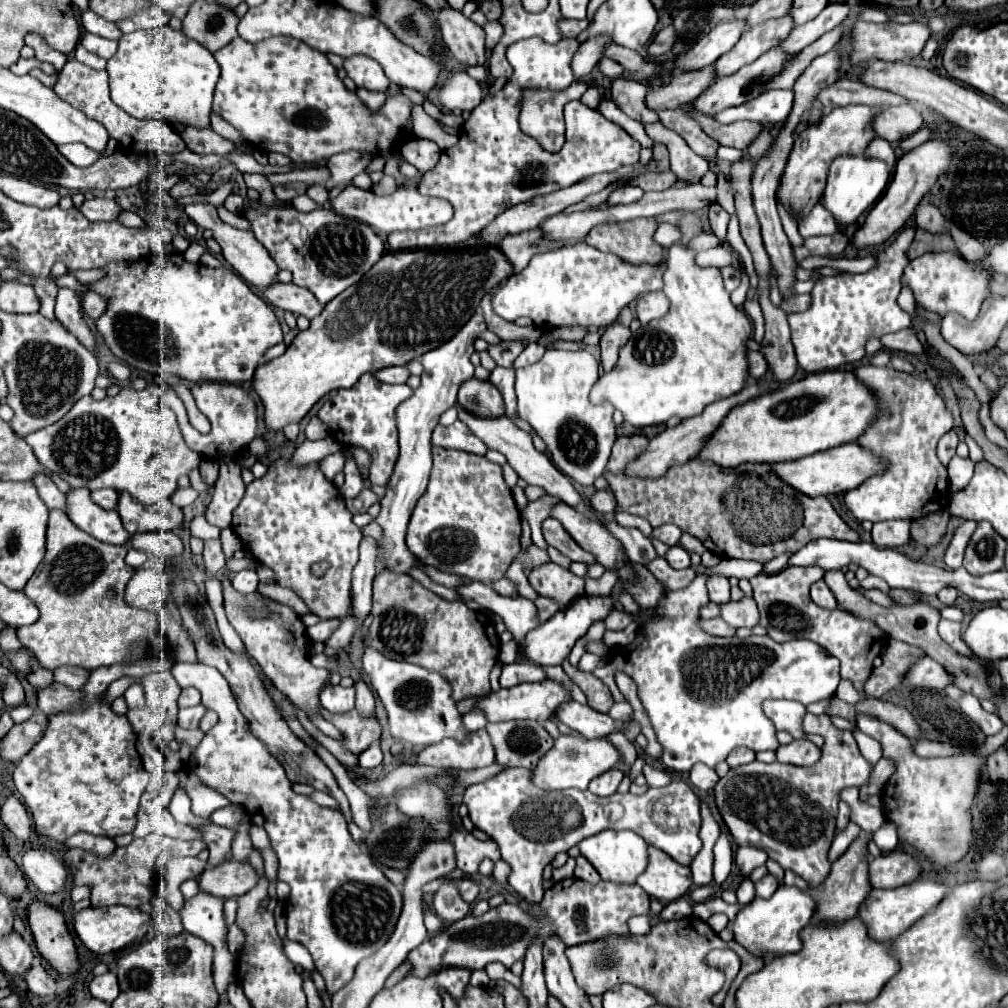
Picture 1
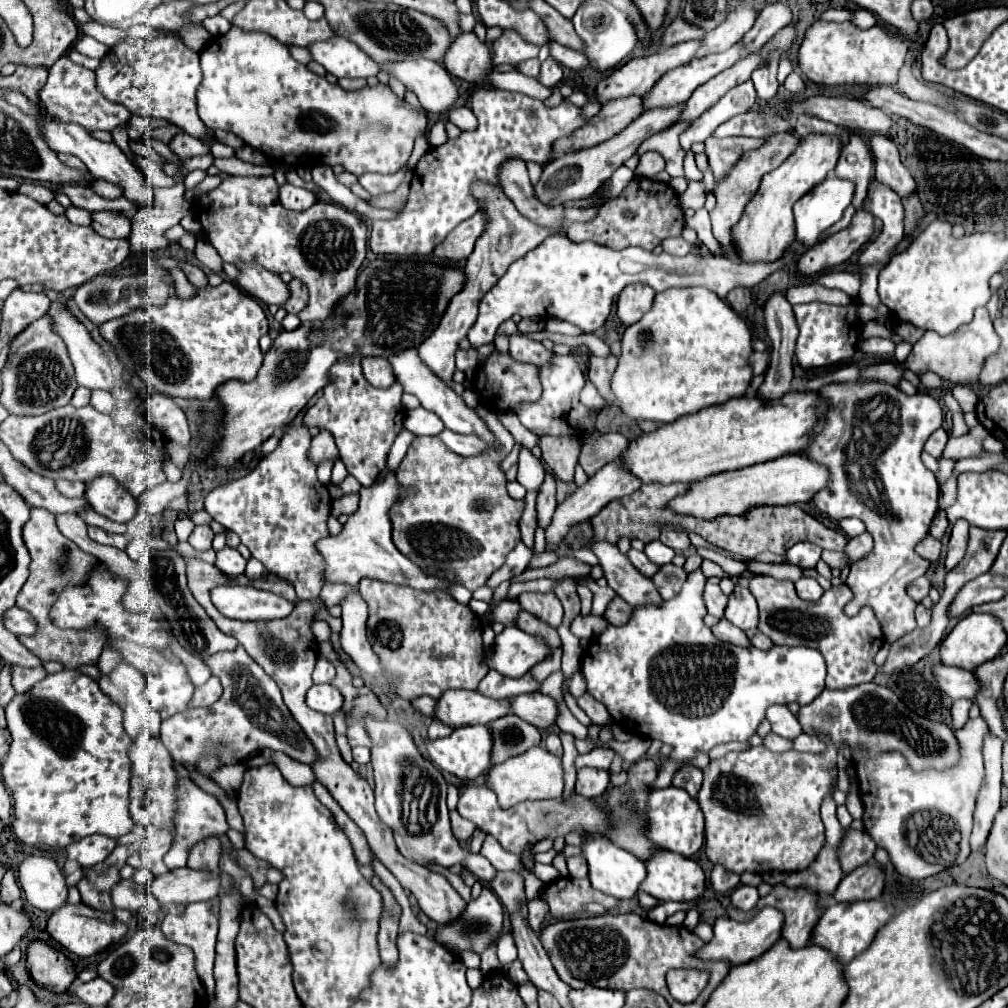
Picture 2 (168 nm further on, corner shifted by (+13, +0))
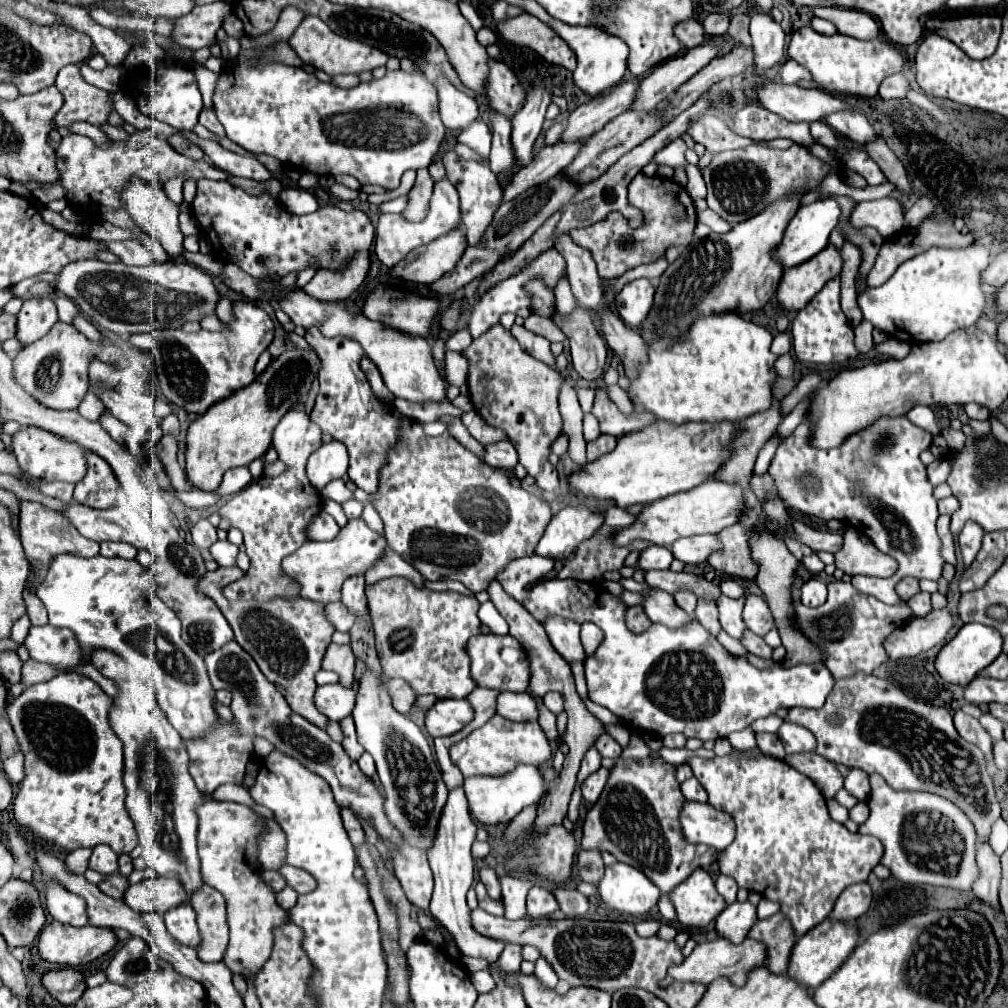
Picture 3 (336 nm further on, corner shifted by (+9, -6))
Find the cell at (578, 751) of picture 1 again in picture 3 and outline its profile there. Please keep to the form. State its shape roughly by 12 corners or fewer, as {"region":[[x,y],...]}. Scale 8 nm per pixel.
{"region":[[537,767],[505,777],[467,777],[469,813],[509,823],[543,793]]}

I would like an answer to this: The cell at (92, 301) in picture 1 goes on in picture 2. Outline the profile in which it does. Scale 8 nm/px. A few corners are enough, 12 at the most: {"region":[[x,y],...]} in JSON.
{"region":[[153,259],[145,275],[101,273],[75,291],[81,313],[101,325],[147,303],[157,305],[167,287]]}

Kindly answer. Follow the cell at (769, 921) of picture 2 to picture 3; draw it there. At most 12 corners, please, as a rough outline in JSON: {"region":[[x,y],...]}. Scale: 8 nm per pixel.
{"region":[[721,937],[699,943],[669,981],[709,985],[727,977],[745,985],[765,963],[763,943],[733,945]]}

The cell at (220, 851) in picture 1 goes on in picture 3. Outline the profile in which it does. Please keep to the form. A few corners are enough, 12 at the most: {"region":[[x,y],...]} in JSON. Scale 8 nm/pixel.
{"region":[[285,865],[281,869],[287,885],[297,893],[317,887],[307,871]]}

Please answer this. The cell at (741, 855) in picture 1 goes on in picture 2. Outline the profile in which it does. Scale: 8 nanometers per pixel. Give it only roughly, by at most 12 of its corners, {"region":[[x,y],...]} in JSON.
{"region":[[715,865],[711,885],[717,893],[731,891],[739,885],[739,875]]}

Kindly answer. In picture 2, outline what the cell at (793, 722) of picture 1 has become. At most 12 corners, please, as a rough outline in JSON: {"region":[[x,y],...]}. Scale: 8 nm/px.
{"region":[[771,705],[765,719],[773,733],[793,741],[803,733],[787,705]]}

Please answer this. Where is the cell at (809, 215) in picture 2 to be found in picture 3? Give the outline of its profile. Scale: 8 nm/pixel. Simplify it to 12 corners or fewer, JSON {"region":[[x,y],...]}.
{"region":[[835,199],[801,207],[771,257],[795,267],[827,247]]}

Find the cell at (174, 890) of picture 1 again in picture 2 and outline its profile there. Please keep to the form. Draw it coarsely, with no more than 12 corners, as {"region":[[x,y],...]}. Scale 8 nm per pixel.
{"region":[[191,779],[175,783],[177,835],[163,861],[185,867],[189,847],[223,835],[219,801]]}

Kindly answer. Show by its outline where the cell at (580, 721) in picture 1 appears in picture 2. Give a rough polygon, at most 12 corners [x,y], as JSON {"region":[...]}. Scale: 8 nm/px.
{"region":[[543,693],[513,697],[513,713],[537,729],[557,723],[559,703]]}

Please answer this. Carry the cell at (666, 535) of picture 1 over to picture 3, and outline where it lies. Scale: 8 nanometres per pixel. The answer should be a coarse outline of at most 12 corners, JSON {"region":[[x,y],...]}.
{"region":[[693,535],[671,545],[687,565],[705,563],[723,545],[717,535]]}

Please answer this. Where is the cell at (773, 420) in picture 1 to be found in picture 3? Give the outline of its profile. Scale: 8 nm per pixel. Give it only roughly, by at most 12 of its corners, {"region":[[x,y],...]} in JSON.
{"region":[[657,421],[567,483],[621,509],[707,481],[729,421]]}

